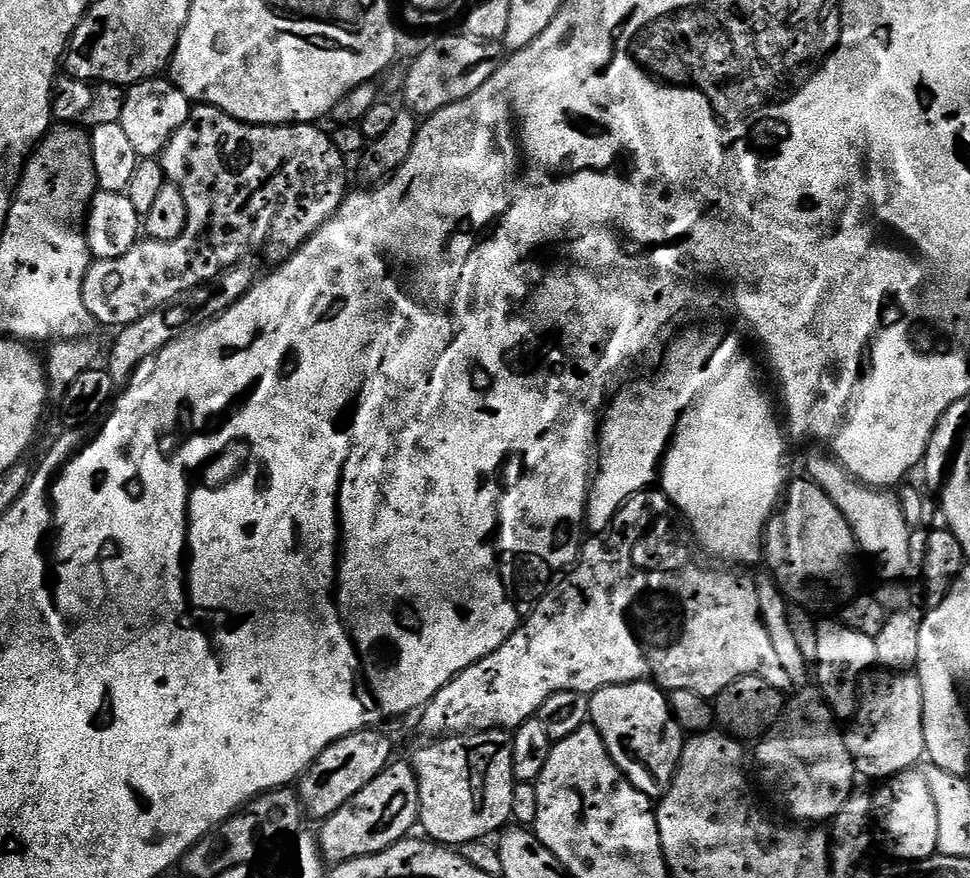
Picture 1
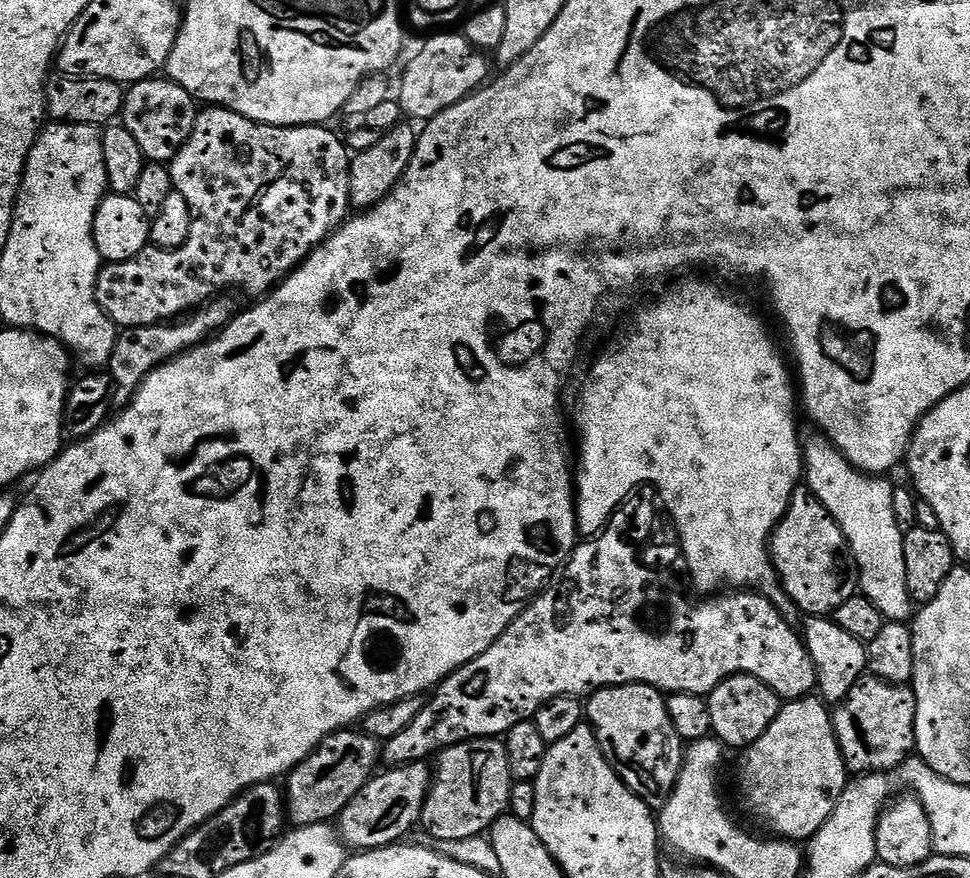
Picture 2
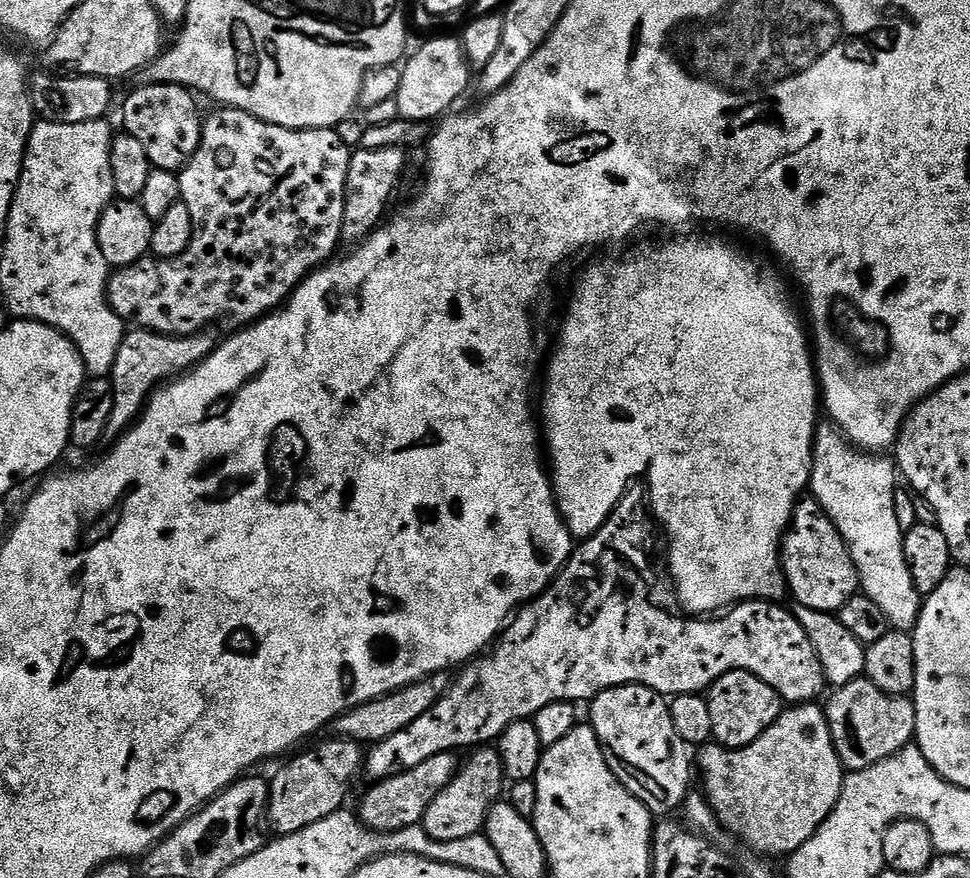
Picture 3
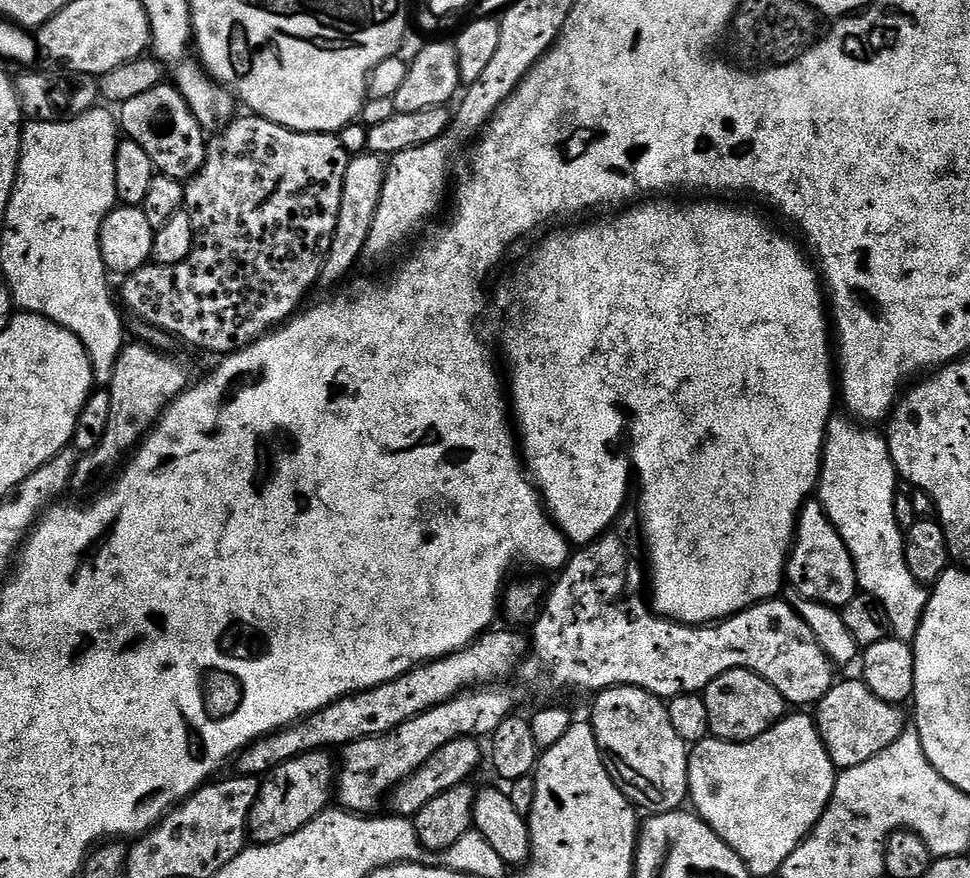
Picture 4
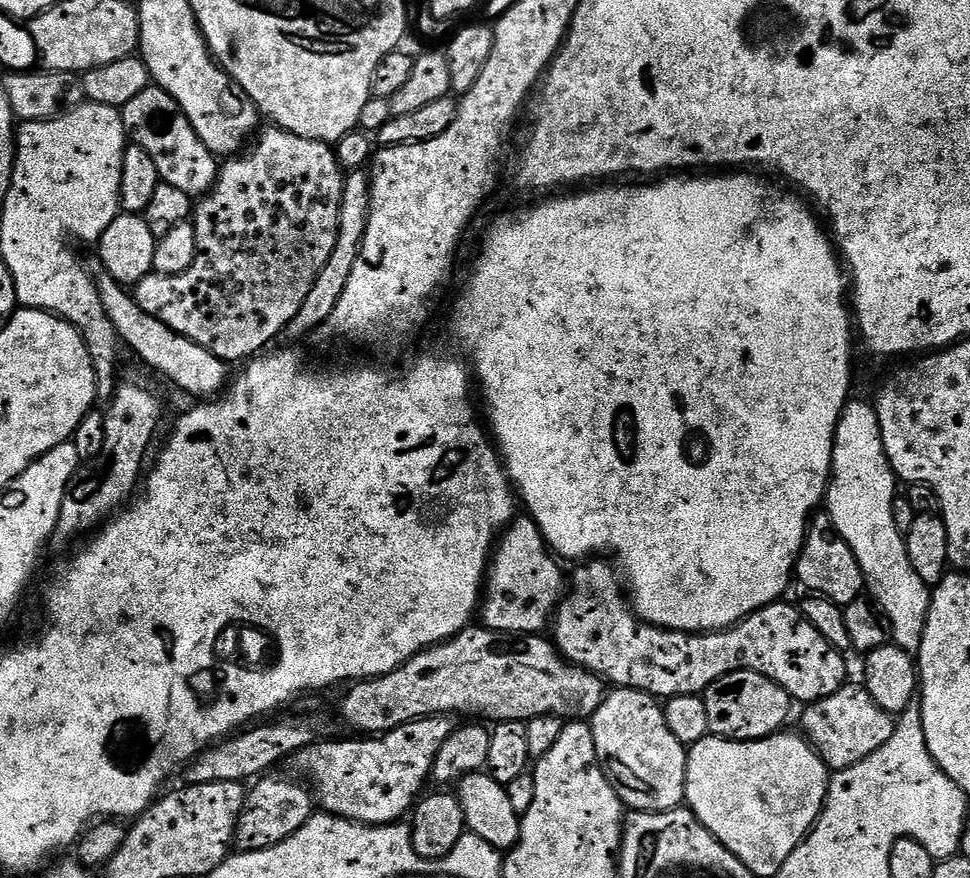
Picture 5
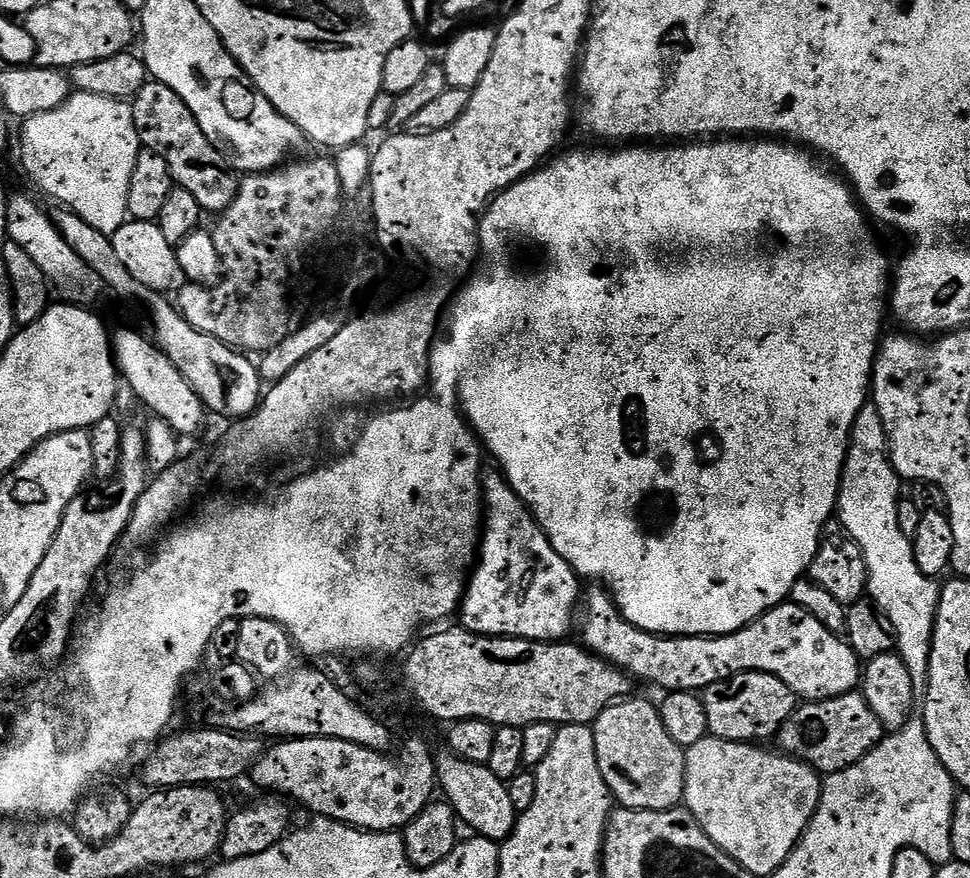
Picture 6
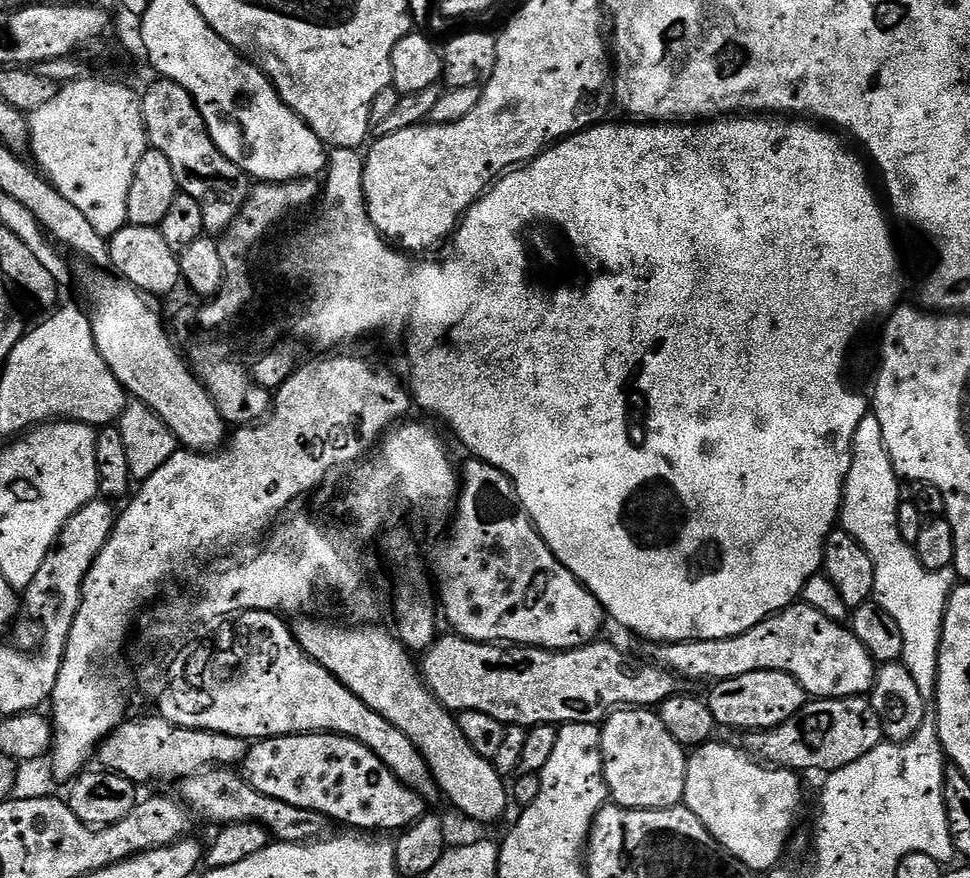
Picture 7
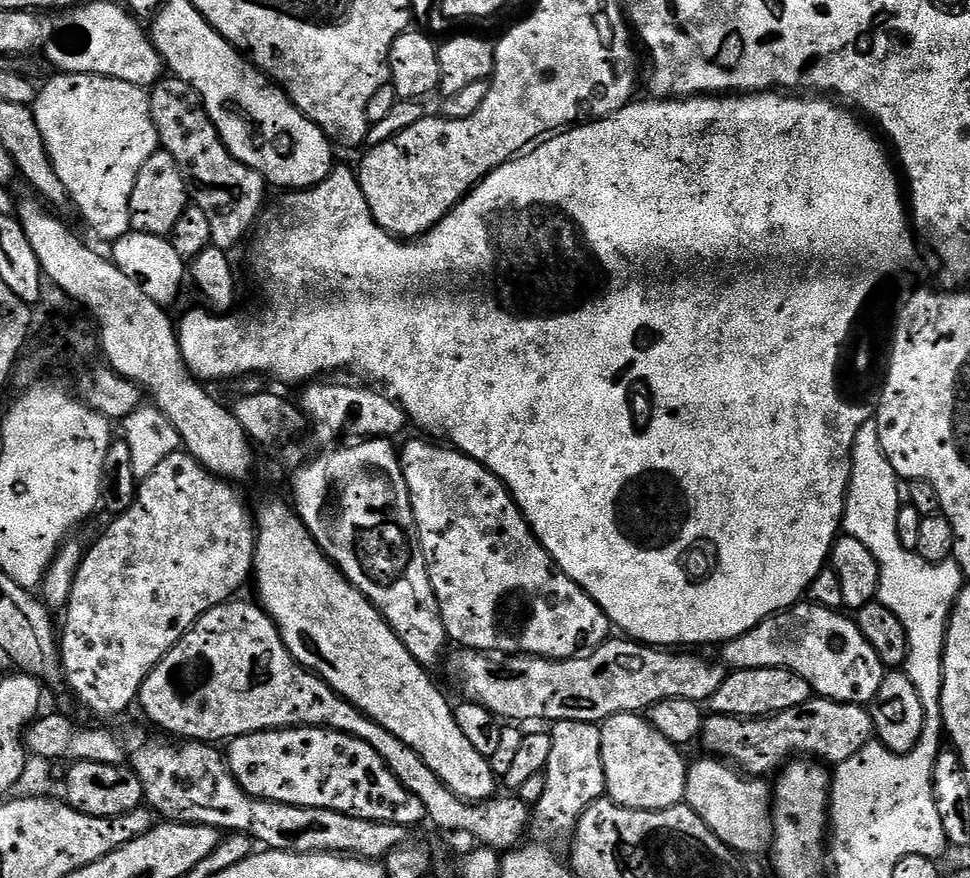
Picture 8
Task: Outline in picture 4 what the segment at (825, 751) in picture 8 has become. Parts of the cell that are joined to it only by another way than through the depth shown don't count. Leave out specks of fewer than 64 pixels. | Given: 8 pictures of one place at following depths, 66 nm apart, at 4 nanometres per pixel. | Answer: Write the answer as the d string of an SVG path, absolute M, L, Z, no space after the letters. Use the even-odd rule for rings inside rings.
M856 678L856 680L844 680L841 684L840 681L833 683L831 690L824 695L819 704L815 705L814 719L833 764L837 769L843 770L850 766L862 766L862 762L870 762L874 754L882 754L882 750L886 750L890 742L894 742L905 732L906 724L900 712L903 711L897 705L882 702L882 698L878 698L878 694L874 694L874 690L870 690L870 686L866 686L863 679Z

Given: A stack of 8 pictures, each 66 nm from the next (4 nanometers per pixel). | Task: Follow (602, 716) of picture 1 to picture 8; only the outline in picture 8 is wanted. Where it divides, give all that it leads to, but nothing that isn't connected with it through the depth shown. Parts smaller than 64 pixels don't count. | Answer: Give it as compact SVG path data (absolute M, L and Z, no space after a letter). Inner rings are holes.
M634 712L614 714L600 724L602 766L607 795L624 808L657 812L673 808L684 800L689 765L679 747L671 744L643 715Z

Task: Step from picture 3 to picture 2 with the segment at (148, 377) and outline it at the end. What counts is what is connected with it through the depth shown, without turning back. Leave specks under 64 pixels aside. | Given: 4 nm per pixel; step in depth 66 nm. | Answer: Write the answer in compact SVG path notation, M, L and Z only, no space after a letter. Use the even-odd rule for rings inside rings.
M221 294L201 304L183 322L165 322L154 326L123 329L116 337L114 354L106 365L106 371L112 375L115 403L120 406L128 405L132 396L140 389L140 383L154 369L165 364L167 360L174 359L181 352L197 348L205 340L210 340L216 333L221 332L238 312L236 300L232 296L235 295ZM184 322L185 324L180 324Z

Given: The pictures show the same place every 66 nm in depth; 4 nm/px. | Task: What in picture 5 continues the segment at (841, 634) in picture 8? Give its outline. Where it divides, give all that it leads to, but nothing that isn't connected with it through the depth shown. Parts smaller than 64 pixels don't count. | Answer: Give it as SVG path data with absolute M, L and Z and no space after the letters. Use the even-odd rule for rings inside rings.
M588 558L577 567L581 568L576 572L576 589L574 589L573 592L571 589L571 591L565 595L564 599L560 601L560 606L554 617L554 623L551 625L550 632L553 632L551 635L554 637L554 643L556 647L560 649L560 655L563 656L564 659L569 660L572 664L578 665L579 668L585 668L587 672L592 672L595 676L600 677L601 680L607 682L609 685L622 688L637 688L639 692L649 692L651 696L657 698L667 698L669 696L694 696L703 694L703 692L705 692L705 690L718 678L722 678L731 672L741 672L741 670L745 668L751 672L762 674L774 682L778 682L778 686L782 686L782 690L786 690L793 701L800 703L801 700L801 705L807 706L816 700L830 698L830 694L834 694L838 689L843 688L846 681L849 679L848 668L844 665L843 658L840 657L843 656L841 649L830 646L830 642L826 642L826 638L822 638L822 634L818 634L818 630L814 630L814 626L810 626L810 622L807 618L800 613L799 607L792 605L791 608L790 605L784 604L785 602L767 604L765 608L759 608L758 611L749 614L745 620L740 621L738 624L733 624L731 628L726 628L722 632L710 632L707 634L673 632L667 628L657 628L655 624L646 624L636 615L635 611L630 607L630 600L626 595L626 588L622 583L622 576L618 571L617 565L615 563L612 563L613 565L607 564L607 562L612 563L604 558Z

